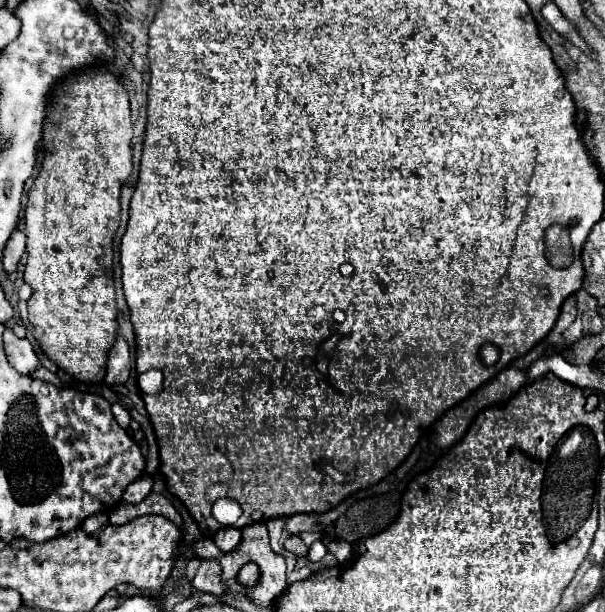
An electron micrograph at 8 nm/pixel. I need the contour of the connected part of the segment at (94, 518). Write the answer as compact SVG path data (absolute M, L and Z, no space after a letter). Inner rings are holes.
M91 514L91 518L87 518L87 522L83 522L83 530L87 534L93 534L97 530L101 530L107 524L107 514Z

